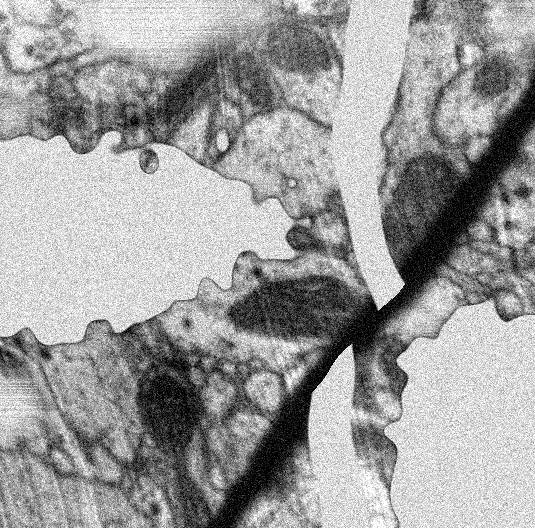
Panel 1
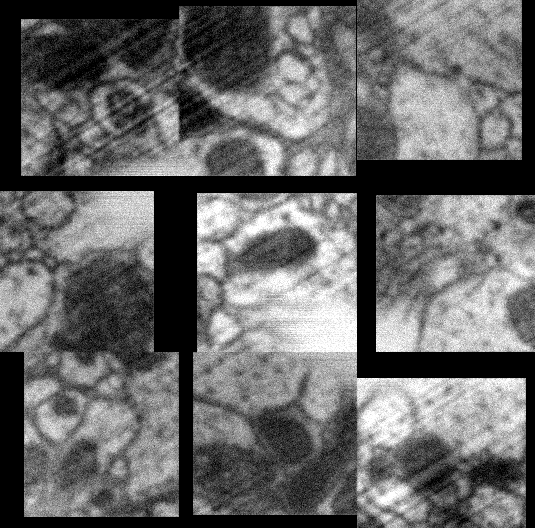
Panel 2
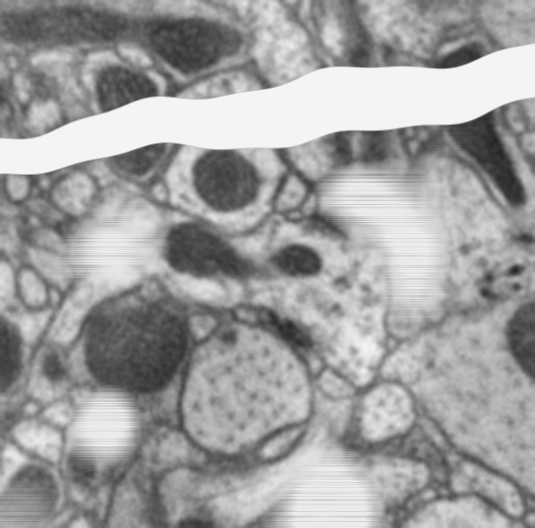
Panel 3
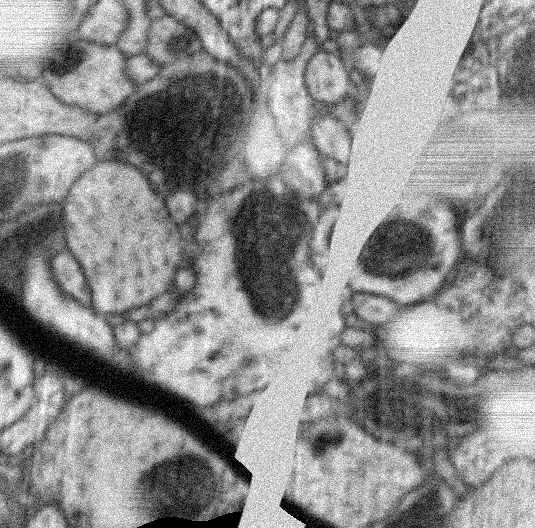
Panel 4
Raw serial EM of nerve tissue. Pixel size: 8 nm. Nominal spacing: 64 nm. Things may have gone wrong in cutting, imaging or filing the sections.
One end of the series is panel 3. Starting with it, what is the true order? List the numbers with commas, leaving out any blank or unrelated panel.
3, 4, 1, 2

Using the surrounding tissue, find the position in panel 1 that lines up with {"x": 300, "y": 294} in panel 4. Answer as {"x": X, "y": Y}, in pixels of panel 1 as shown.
{"x": 266, "y": 336}

